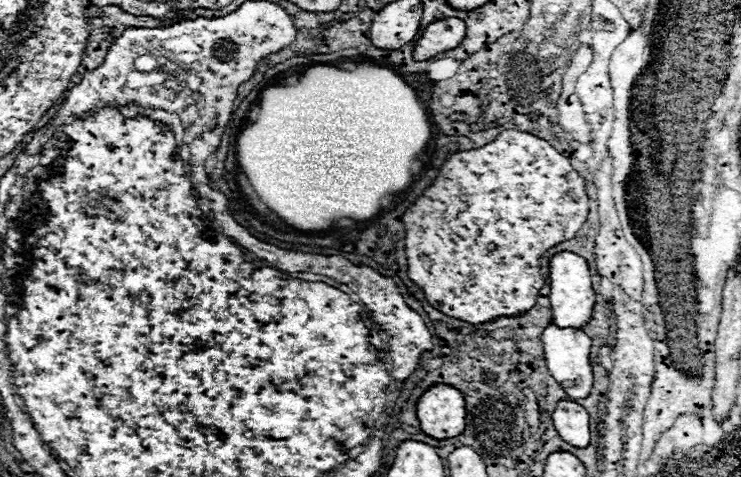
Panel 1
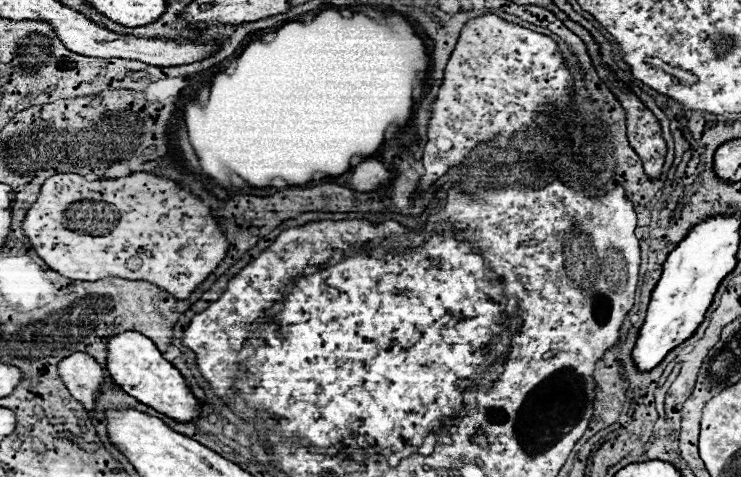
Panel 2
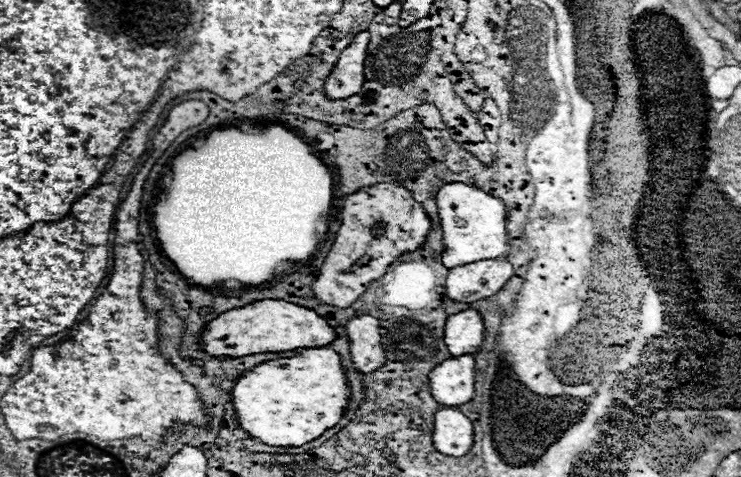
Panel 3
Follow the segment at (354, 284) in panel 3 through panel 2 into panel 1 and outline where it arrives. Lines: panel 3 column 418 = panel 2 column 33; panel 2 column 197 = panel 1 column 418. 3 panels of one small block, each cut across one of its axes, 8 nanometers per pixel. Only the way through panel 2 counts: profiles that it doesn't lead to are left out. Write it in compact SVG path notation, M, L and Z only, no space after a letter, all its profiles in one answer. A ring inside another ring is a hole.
M504 130L494 142L490 142L482 148L452 154L446 160L446 164L440 168L436 180L404 212L402 222L404 222L404 228L406 228L408 276L416 286L420 286L424 290L424 298L428 300L428 304L432 308L440 310L442 314L450 316L450 318L458 318L458 320L464 320L464 322L470 322L470 324L482 324L482 322L490 322L492 318L498 318L498 316L516 316L516 314L522 314L526 310L530 310L532 304L536 304L538 290L544 286L544 278L540 276L538 260L554 244L574 238L576 232L586 222L586 218L588 218L588 196L586 196L586 190L584 190L584 178L580 178L580 174L570 166L568 158L562 156L556 148L552 148L546 140L536 138L534 134L518 132L518 130Z

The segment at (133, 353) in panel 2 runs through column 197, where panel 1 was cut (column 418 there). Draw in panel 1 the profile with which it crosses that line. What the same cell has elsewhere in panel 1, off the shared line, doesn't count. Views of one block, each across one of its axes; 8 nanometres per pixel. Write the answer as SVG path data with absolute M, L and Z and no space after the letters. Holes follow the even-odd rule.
M432 384L416 402L420 428L436 438L454 438L464 432L464 396L448 384Z

